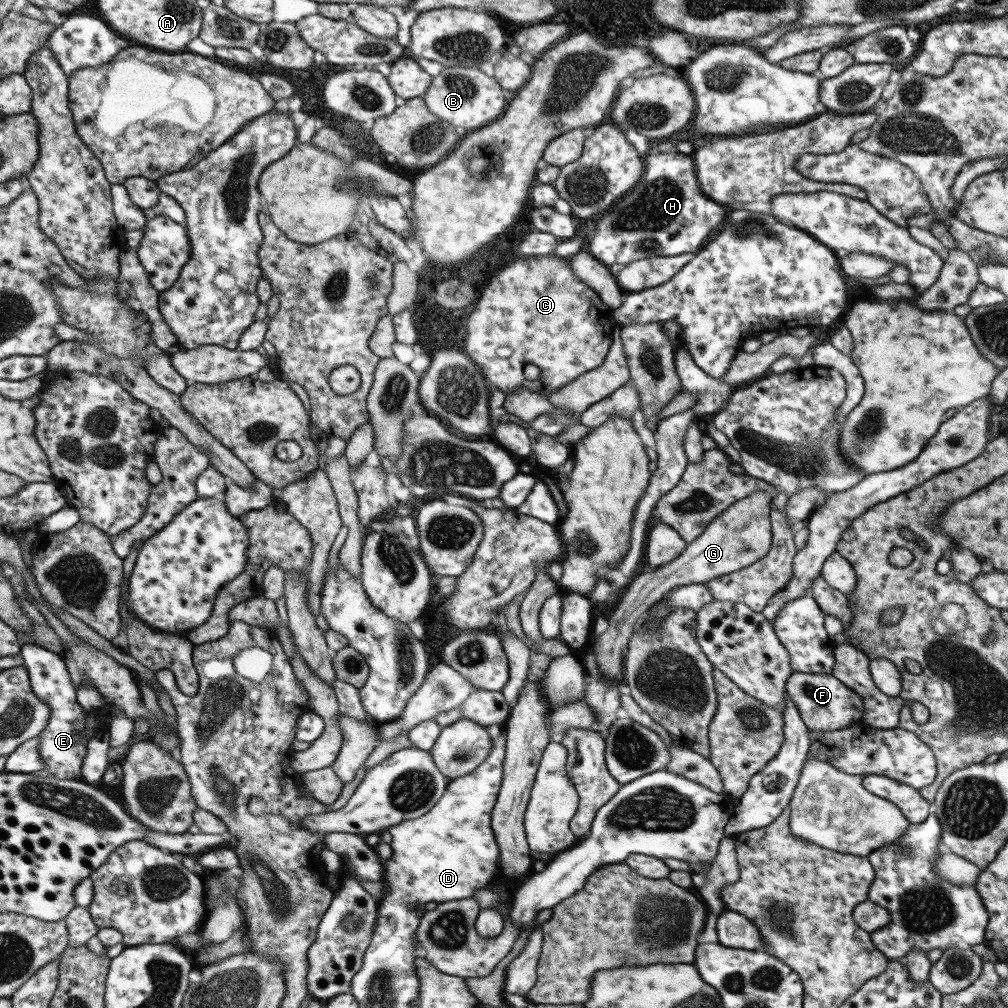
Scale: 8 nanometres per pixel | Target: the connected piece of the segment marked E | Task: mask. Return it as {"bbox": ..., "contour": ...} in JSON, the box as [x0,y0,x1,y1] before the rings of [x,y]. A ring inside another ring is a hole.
{"bbox":[18,644,89,780],"contour":[[[22,644],[18,654],[27,669],[32,691],[50,710],[47,726],[37,736],[40,738],[38,751],[44,762],[42,769],[49,770],[49,774],[58,779],[79,780],[82,758],[86,754],[84,722],[89,713],[76,701],[76,690],[71,684],[65,663],[61,655],[33,644]]]}

